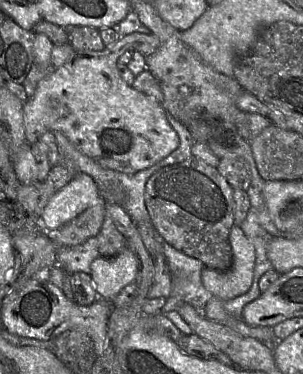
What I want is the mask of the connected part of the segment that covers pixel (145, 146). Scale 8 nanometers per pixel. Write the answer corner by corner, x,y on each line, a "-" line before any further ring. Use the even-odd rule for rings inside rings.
132,33
122,36
102,51
76,52
71,60
39,81
34,94
24,102
23,116
27,144
33,145
46,132
59,131
84,155
94,159
109,158
124,162
136,172
166,158
179,145
178,135
167,119
168,113
158,100
127,85
117,72
119,57
126,50
138,51
147,57
159,46
159,38
152,33

